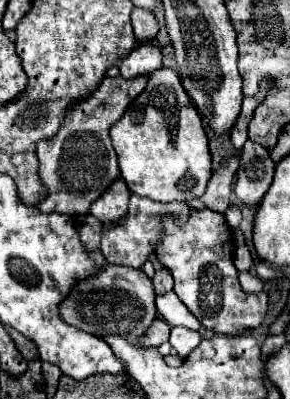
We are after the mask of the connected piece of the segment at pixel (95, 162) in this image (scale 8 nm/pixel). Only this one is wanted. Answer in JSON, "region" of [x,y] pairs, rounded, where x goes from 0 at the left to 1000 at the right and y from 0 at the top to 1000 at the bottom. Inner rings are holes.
{"region":[[[417,188],[390,198],[362,193],[362,203],[348,203],[348,213],[300,248],[272,253],[245,273],[190,343],[128,358],[134,444],[169,479],[162,494],[128,514],[134,529],[203,529],[245,544],[300,539],[307,514],[410,444],[403,388],[383,368],[376,323],[424,293],[438,263],[493,233],[507,203],[514,188],[466,198],[431,198]]]}

